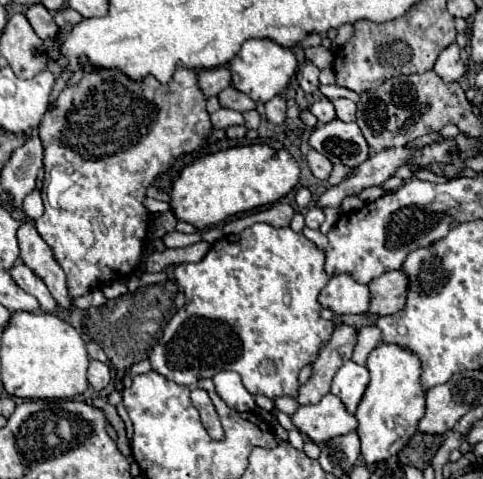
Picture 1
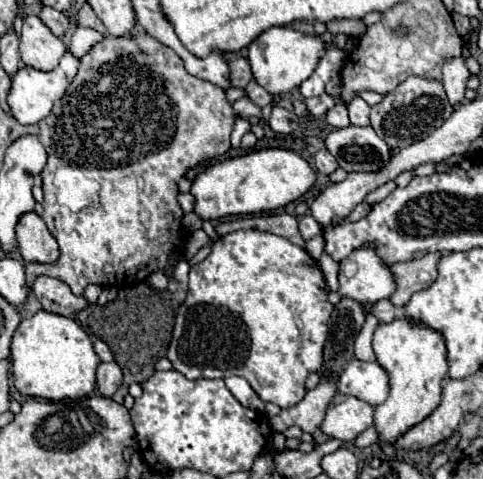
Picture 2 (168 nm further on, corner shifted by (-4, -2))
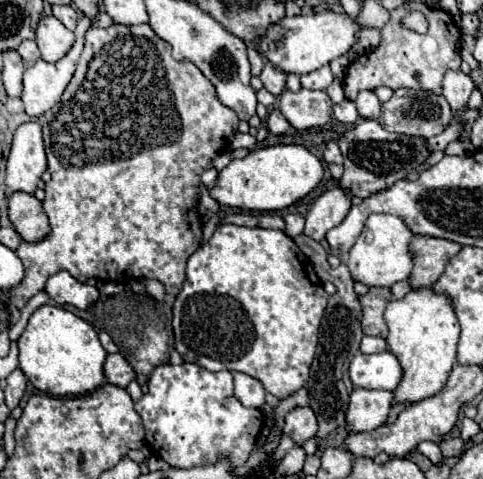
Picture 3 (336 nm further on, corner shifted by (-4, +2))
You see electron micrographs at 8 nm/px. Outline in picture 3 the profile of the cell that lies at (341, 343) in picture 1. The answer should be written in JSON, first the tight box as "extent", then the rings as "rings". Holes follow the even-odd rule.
{"extent":[283,408,317,446],"rings":[[[293,408],[285,418],[283,434],[287,434],[297,446],[303,446],[307,440],[315,438],[317,418],[311,408]]]}

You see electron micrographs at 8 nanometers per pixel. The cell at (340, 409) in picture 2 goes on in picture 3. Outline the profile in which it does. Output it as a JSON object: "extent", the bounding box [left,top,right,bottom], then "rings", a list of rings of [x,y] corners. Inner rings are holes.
{"extent":[347,388,393,432],"rings":[[[355,388],[347,410],[347,426],[353,432],[371,432],[385,424],[393,408],[393,392]]]}

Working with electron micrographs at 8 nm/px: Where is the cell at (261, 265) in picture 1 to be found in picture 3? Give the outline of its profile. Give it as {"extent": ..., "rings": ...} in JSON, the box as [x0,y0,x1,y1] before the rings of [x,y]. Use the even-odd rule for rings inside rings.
{"extent":[173,224,329,398],"rings":[[[221,224],[211,240],[201,244],[187,260],[187,280],[173,304],[175,350],[185,362],[199,364],[211,372],[245,372],[261,380],[263,388],[273,396],[285,398],[307,382],[315,356],[319,320],[323,318],[327,300],[329,296],[313,264],[283,230]]]}

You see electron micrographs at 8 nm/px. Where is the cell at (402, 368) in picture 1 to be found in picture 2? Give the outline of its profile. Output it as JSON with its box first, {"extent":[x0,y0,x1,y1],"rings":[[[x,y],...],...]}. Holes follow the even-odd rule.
{"extent":[373,318,447,444],"rings":[[[395,318],[391,324],[379,324],[373,336],[373,352],[377,356],[377,364],[387,372],[389,376],[389,396],[383,404],[375,406],[375,420],[373,426],[379,434],[379,444],[395,442],[403,432],[413,428],[415,424],[423,422],[441,402],[441,380],[447,374],[447,358],[445,358],[445,342],[441,334],[435,330],[421,326],[421,324],[411,324],[407,318]]]}

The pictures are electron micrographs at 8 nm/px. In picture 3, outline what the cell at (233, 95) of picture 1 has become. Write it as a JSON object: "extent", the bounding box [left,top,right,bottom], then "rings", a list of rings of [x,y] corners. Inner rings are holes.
{"extent":[261,62,287,96],"rings":[[[267,62],[265,68],[263,68],[263,72],[261,72],[261,80],[263,80],[263,86],[265,86],[271,94],[279,96],[281,90],[285,88],[287,72],[279,72],[279,68],[275,68],[275,64]]]}

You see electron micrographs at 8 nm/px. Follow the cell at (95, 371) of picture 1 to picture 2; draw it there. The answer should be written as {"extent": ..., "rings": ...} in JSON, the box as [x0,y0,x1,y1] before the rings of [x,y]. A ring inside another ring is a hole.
{"extent":[97,362,121,396],"rings":[[[101,362],[97,366],[97,390],[103,396],[113,396],[115,390],[121,386],[121,368],[117,362]]]}

